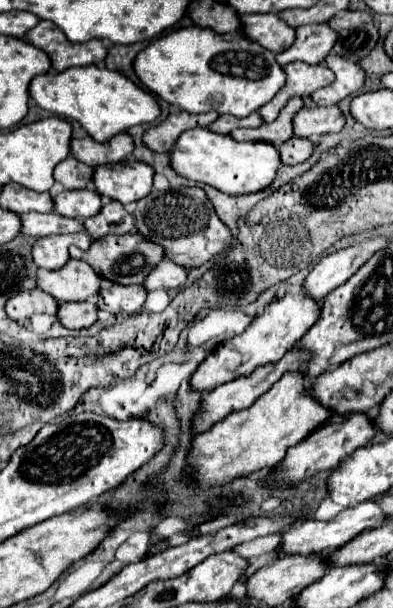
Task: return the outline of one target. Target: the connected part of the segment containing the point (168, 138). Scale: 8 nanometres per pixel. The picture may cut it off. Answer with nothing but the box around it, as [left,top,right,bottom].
[144,111,218,153]

